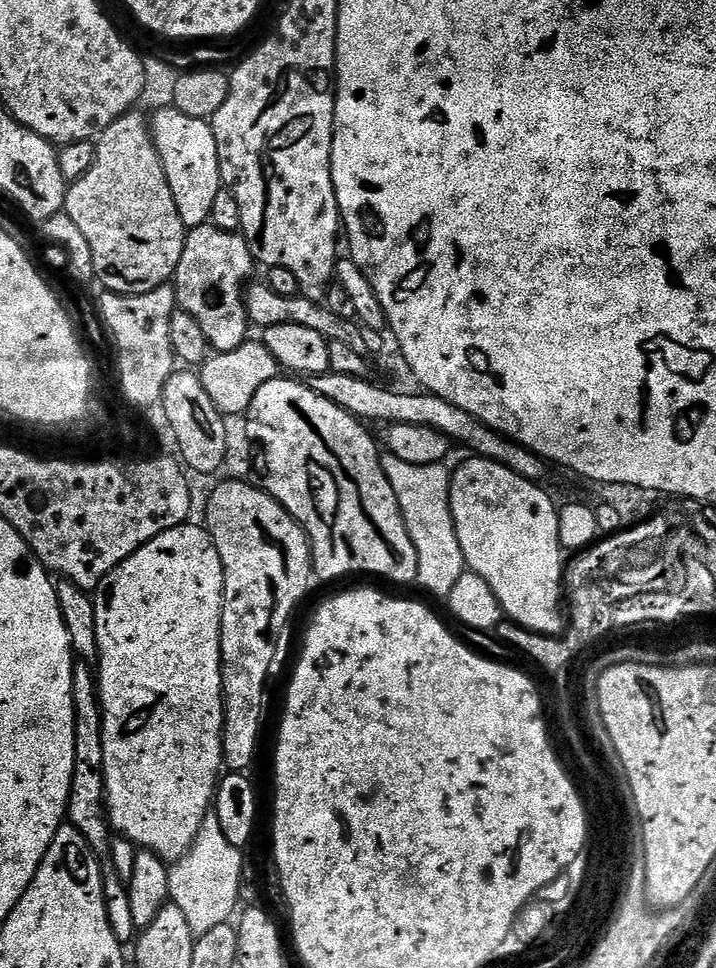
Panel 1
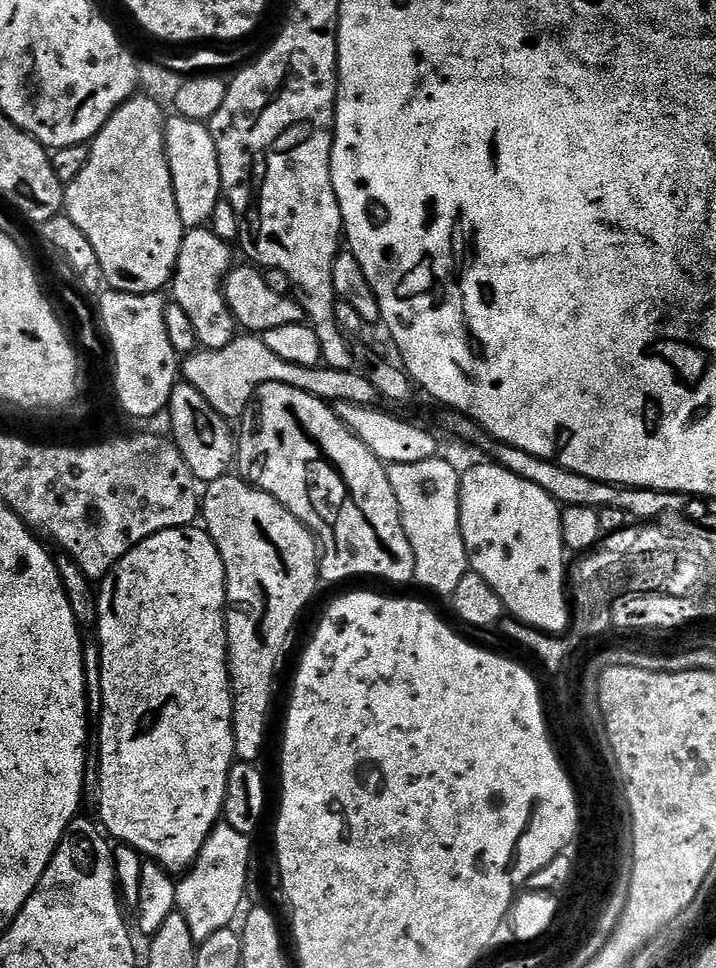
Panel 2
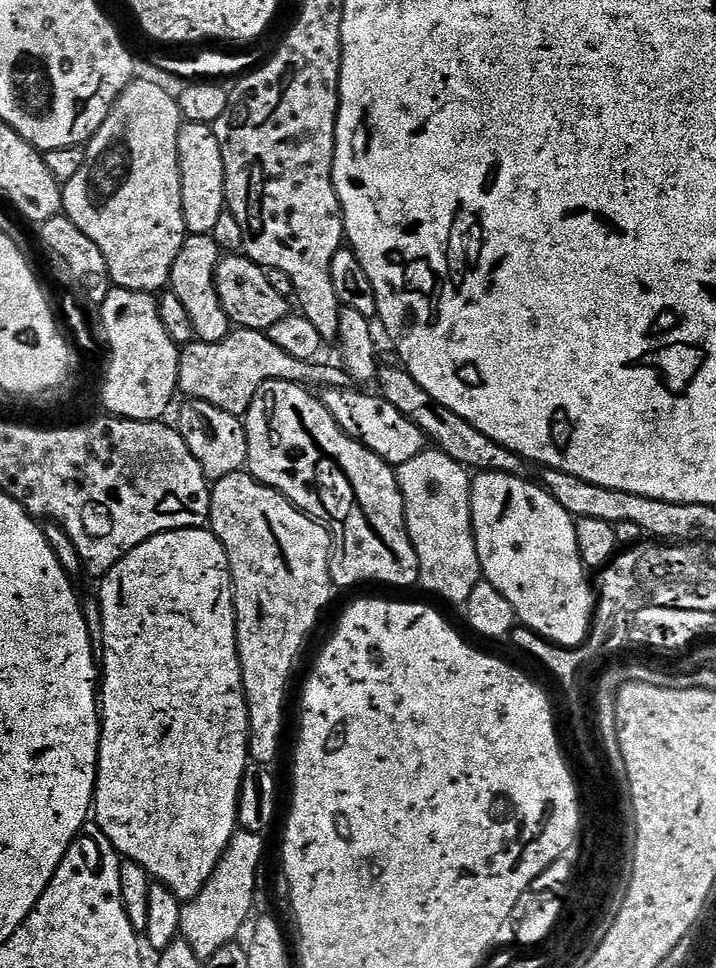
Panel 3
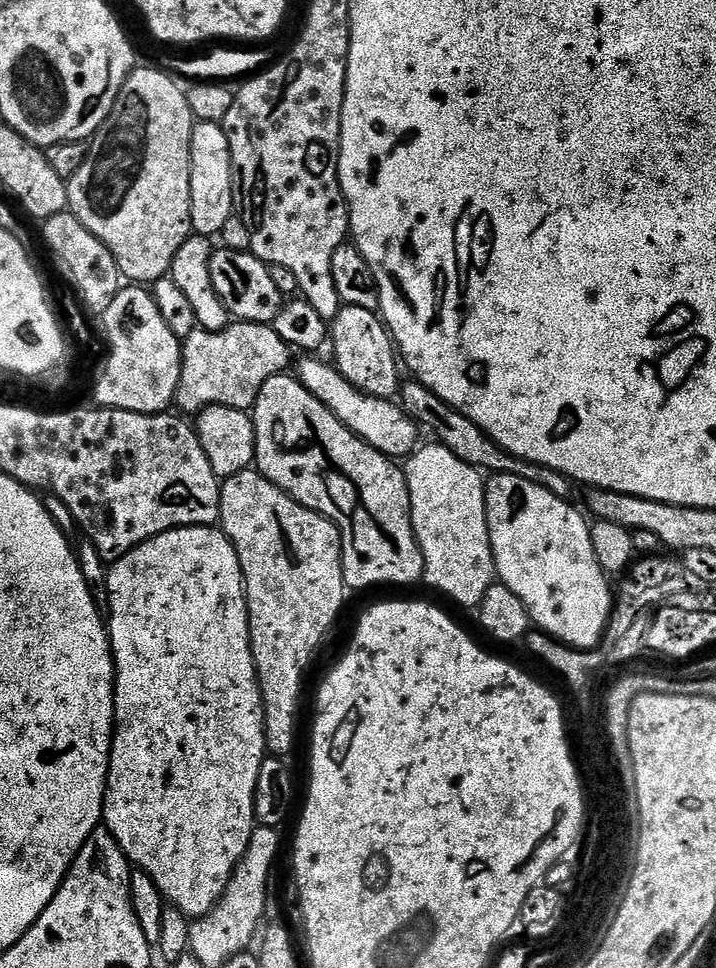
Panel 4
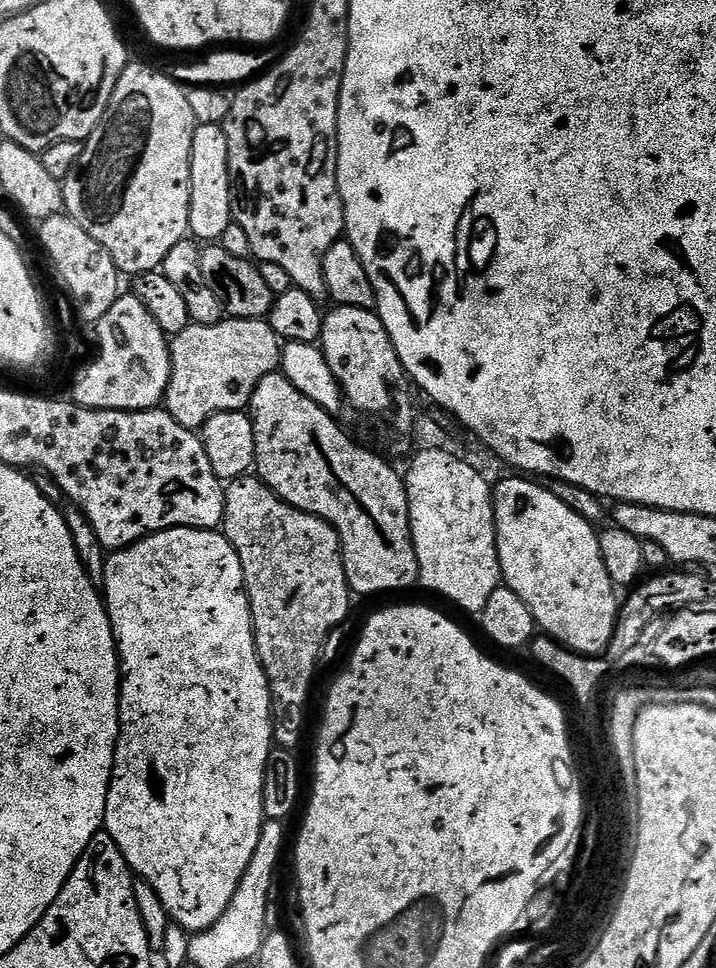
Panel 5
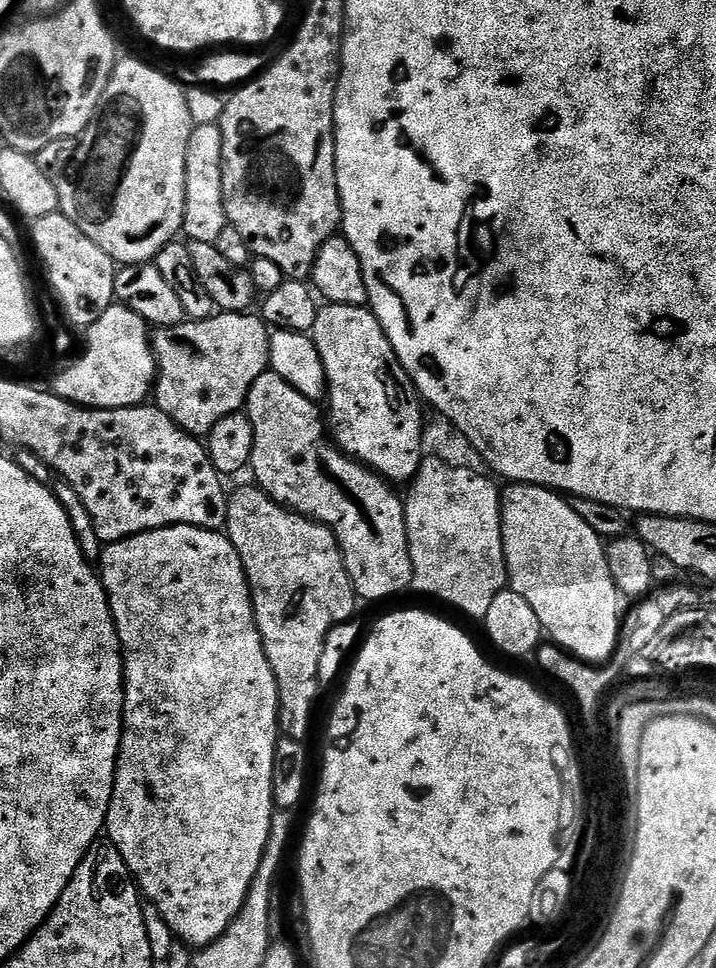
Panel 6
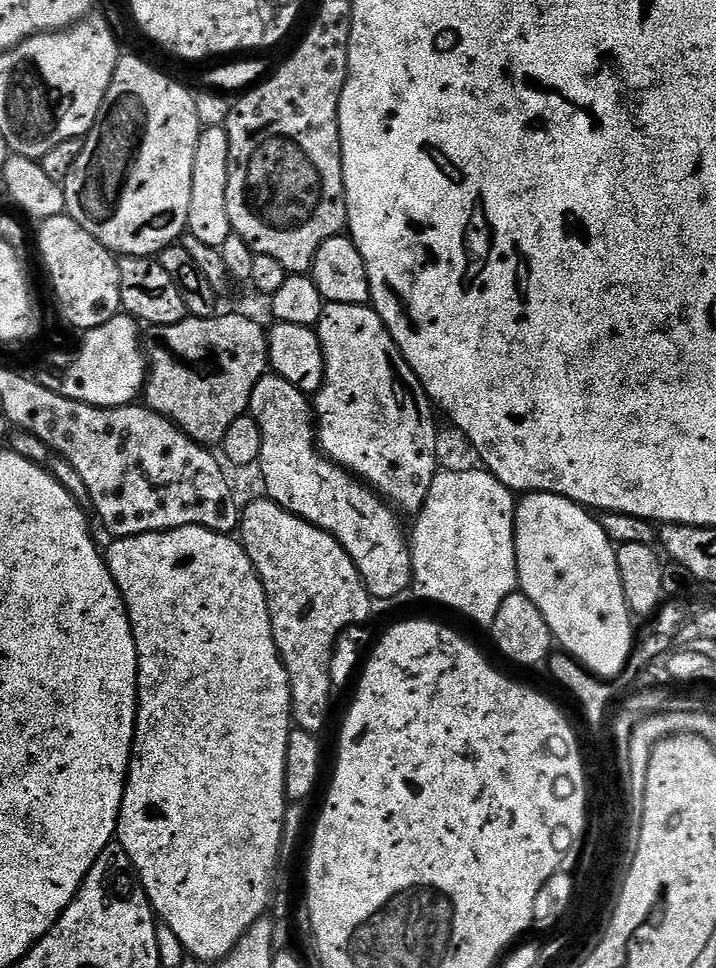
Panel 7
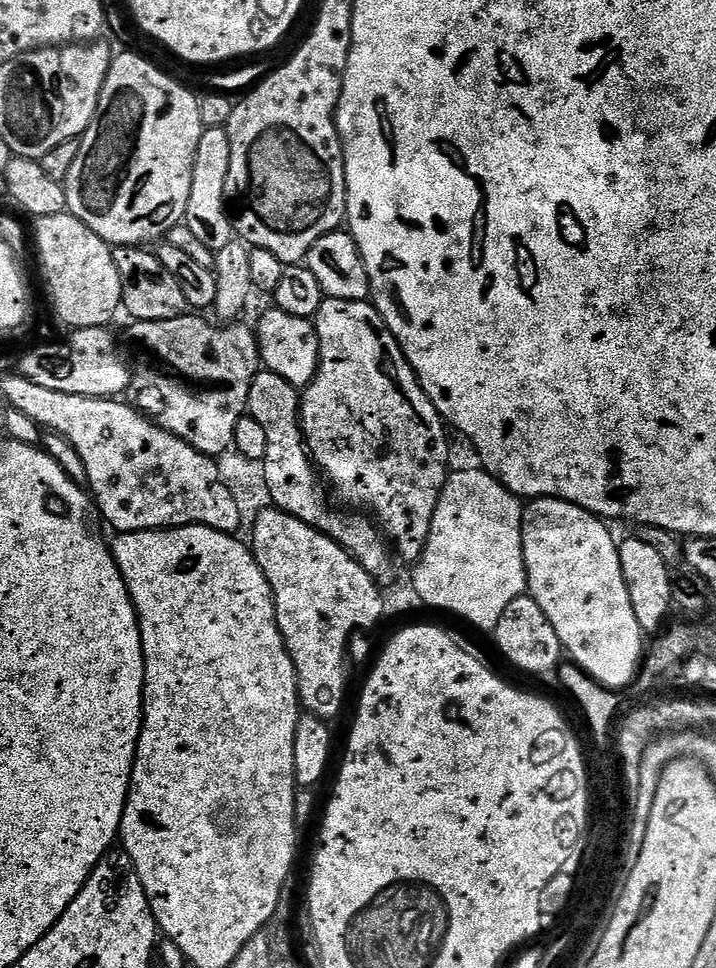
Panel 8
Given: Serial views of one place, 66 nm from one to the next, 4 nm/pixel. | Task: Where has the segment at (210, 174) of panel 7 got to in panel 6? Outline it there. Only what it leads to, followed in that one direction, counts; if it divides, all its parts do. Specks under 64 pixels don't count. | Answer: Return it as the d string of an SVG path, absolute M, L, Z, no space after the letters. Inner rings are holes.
M219 124L195 125L190 138L190 150L186 156L186 210L182 229L183 235L188 235L189 241L215 244L222 230L229 227L228 216L224 212L223 165L222 134Z

